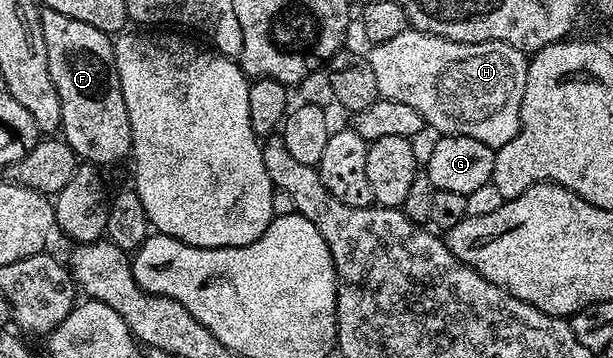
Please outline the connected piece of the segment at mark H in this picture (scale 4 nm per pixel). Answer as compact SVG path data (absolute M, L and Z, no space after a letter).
M411 28L403 30L394 40L375 43L371 47L372 51L367 51L366 57L370 68L374 68L374 77L378 80L380 97L389 98L390 100L402 100L402 104L410 104L410 108L416 109L418 114L424 118L425 127L432 126L437 131L437 135L457 134L458 136L470 136L474 140L482 140L482 144L493 148L499 148L510 140L520 130L520 109L522 108L522 92L526 88L526 72L528 71L528 58L525 51L515 50L510 44L505 42L449 42L442 36L427 34L421 30Z

